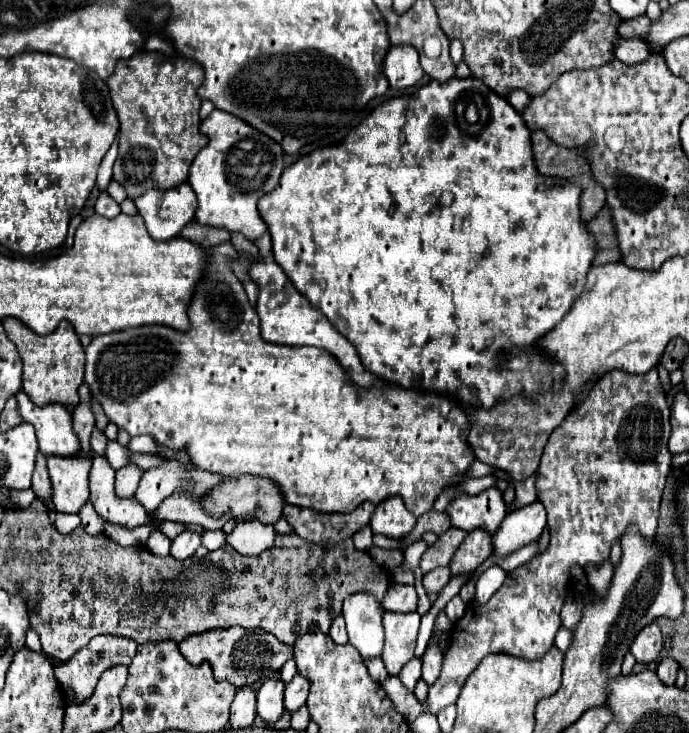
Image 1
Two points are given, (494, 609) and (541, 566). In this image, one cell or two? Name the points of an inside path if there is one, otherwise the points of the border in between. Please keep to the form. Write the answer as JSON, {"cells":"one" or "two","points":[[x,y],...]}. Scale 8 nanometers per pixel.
{"cells":"one","points":[[497,598],[534,579]]}

